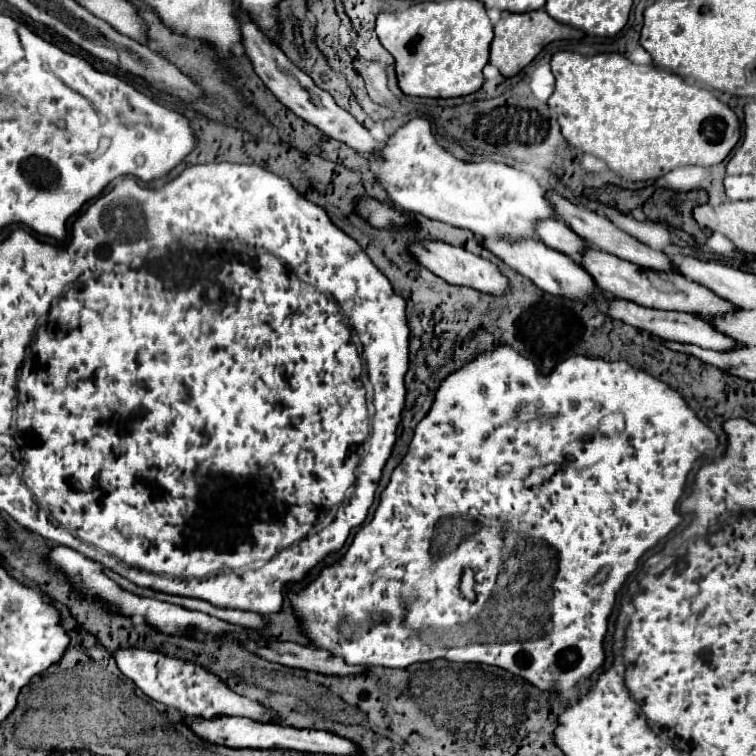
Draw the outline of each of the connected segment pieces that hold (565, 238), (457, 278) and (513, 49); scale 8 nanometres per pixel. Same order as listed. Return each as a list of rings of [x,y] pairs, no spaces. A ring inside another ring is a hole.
[[[560,220],[558,222],[538,222],[538,236],[546,246],[574,258],[576,262],[582,260],[588,248],[588,242]]]
[[[422,242],[422,244],[410,246],[410,252],[422,266],[426,266],[428,270],[432,270],[436,276],[444,278],[450,284],[468,286],[468,288],[474,288],[478,292],[486,292],[492,296],[510,294],[510,280],[500,272],[500,268],[482,256],[470,254],[464,248],[456,248],[456,246],[450,246],[444,242]]]
[[[544,8],[524,14],[502,12],[502,18],[494,26],[494,40],[490,48],[490,64],[500,70],[502,76],[516,76],[524,66],[528,66],[536,54],[550,42],[556,40],[580,40],[584,36],[582,30],[556,22]]]

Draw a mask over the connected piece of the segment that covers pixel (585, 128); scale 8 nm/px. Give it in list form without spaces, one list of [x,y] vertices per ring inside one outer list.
[[[556,52],[552,56],[552,74],[556,78],[556,90],[554,94],[548,98],[548,106],[552,110],[556,110],[556,116],[558,116],[558,124],[560,124],[560,130],[562,130],[562,136],[566,138],[566,142],[586,154],[592,154],[600,160],[604,160],[608,164],[610,170],[622,174],[622,176],[634,176],[634,180],[650,180],[650,178],[658,178],[678,166],[714,166],[718,162],[722,162],[730,150],[734,148],[734,144],[740,140],[740,122],[738,122],[738,116],[730,110],[728,104],[720,102],[710,90],[706,88],[698,88],[694,84],[688,84],[684,82],[680,76],[676,74],[670,74],[670,72],[664,72],[656,66],[638,66],[638,64],[632,64],[628,58],[624,58],[622,54],[596,54],[596,56],[582,56],[582,54],[576,54],[576,52]]]

